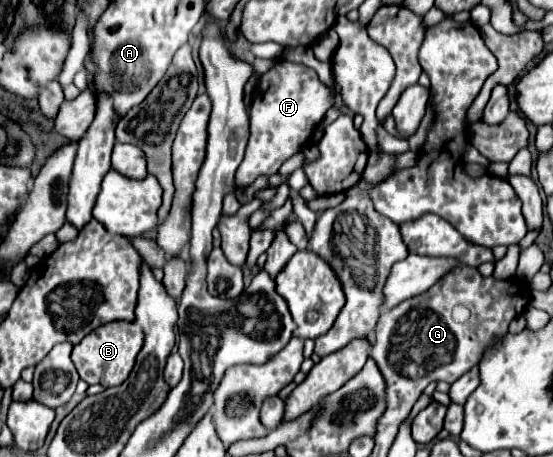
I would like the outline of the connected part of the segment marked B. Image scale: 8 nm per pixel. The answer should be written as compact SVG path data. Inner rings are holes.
M111 322L89 332L73 348L71 358L77 366L81 380L85 380L87 384L101 384L103 388L119 386L129 376L141 346L143 346L143 330L137 322Z

